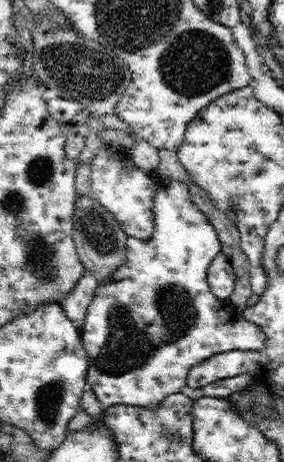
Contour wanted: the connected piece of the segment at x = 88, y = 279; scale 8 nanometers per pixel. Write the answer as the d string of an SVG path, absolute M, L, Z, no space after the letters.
M85 269L75 284L74 289L71 290L71 293L66 295L60 303L67 317L73 321L79 331L84 324L88 305L93 299L97 286L98 281L97 278L95 278L95 274Z

